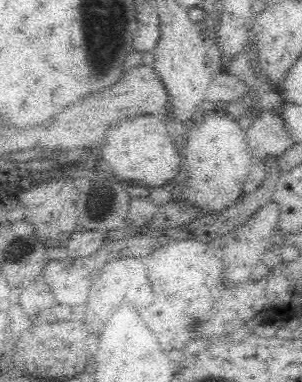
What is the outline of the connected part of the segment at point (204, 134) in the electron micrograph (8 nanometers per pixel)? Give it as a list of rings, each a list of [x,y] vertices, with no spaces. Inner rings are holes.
[[[220,108],[214,116],[200,113],[188,126],[190,128],[186,148],[182,156],[186,156],[184,164],[188,172],[187,184],[182,191],[182,200],[197,206],[202,215],[218,214],[224,208],[237,204],[245,196],[245,180],[253,156],[247,148],[245,131],[240,128],[235,118],[224,115]]]

